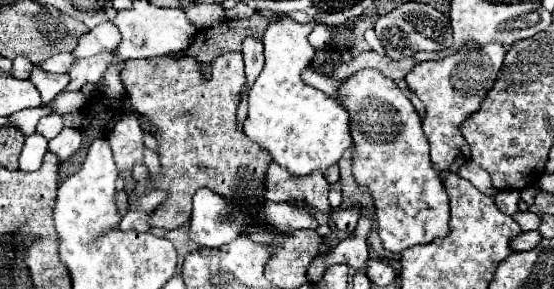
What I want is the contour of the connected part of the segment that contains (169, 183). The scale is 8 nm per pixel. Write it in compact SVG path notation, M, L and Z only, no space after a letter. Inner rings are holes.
M227 52L223 56L217 56L217 60L213 60L213 76L211 80L203 80L199 62L191 56L163 56L163 58L147 58L147 60L129 60L123 68L123 82L125 82L125 90L129 94L129 100L133 104L133 108L147 116L149 122L157 128L155 132L155 140L157 140L157 148L159 148L159 162L161 162L161 176L153 178L149 176L149 184L153 184L153 188L163 188L163 192L169 192L169 200L165 200L165 204L161 204L161 208L157 208L157 212L153 214L153 220L149 224L153 224L155 228L163 228L163 230L175 230L183 224L189 222L191 218L191 198L199 188L209 188L211 192L217 192L221 198L225 200L233 200L237 204L249 204L249 206L257 206L261 204L261 200L265 200L265 168L269 168L271 160L269 160L269 152L265 152L265 148L261 148L259 144L251 144L251 140L245 136L245 132L241 128L237 128L237 104L241 102L241 92L245 92L245 72L243 72L243 56L241 52Z

